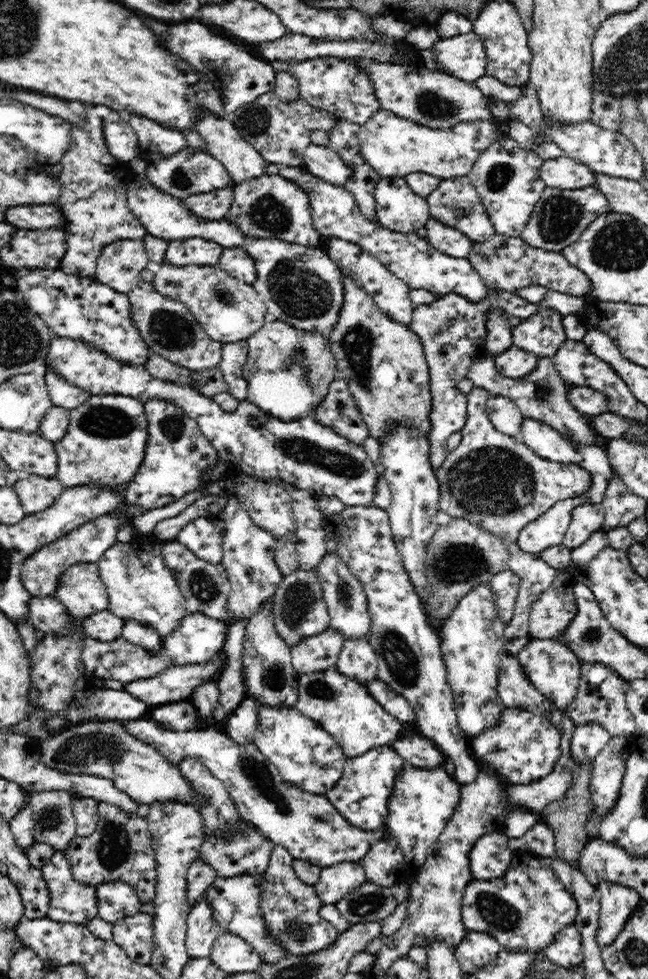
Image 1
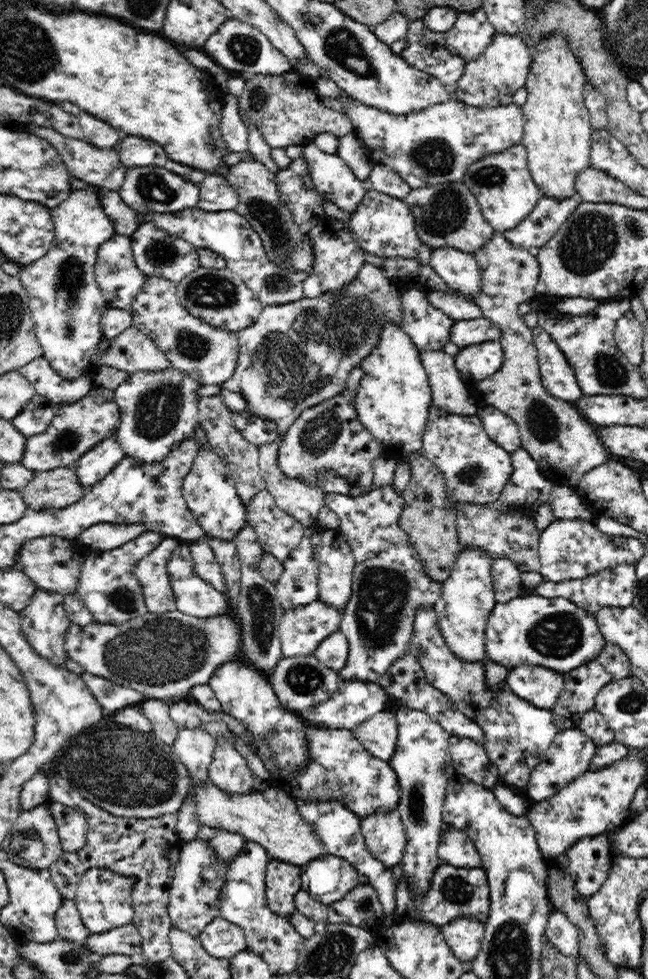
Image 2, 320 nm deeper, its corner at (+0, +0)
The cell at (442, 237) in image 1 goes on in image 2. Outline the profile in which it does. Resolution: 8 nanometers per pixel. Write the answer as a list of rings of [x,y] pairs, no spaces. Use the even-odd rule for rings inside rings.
[[[446,246],[433,249],[430,262],[431,267],[449,288],[465,296],[478,296],[481,276],[474,254]]]

